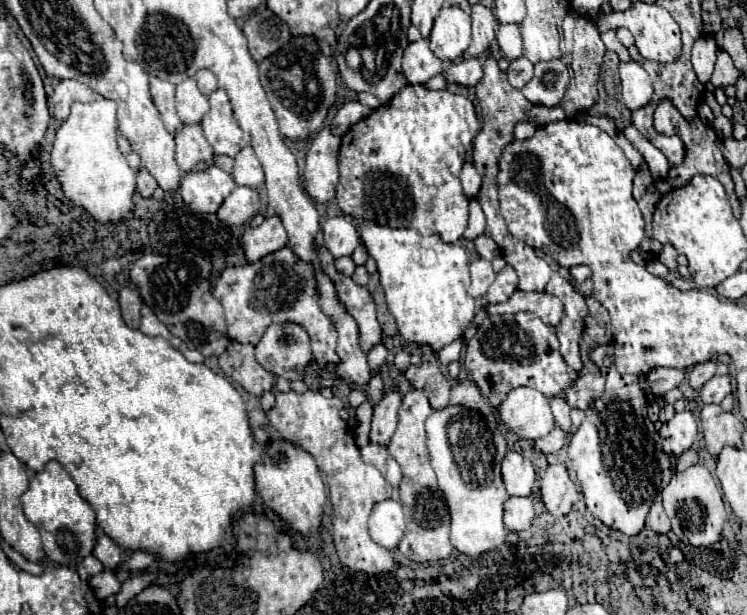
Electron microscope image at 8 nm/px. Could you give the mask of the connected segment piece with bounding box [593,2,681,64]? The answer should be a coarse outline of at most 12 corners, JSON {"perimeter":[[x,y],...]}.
{"perimeter":[[647,2],[597,14],[603,34],[627,28],[643,58],[673,62],[681,32],[671,14]]}

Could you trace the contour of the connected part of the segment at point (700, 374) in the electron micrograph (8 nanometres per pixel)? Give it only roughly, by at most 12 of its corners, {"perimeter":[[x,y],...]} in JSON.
{"perimeter":[[713,360],[693,366],[689,384],[699,390],[715,376]]}

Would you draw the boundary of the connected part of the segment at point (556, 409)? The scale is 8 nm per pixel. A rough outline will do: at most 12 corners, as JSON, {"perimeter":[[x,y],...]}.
{"perimeter":[[561,396],[551,398],[559,428],[571,432],[571,408]]}

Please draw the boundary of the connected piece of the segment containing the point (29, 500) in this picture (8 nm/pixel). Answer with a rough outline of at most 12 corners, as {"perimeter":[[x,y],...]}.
{"perimeter":[[51,460],[23,514],[53,562],[75,568],[95,548],[95,510]]}

